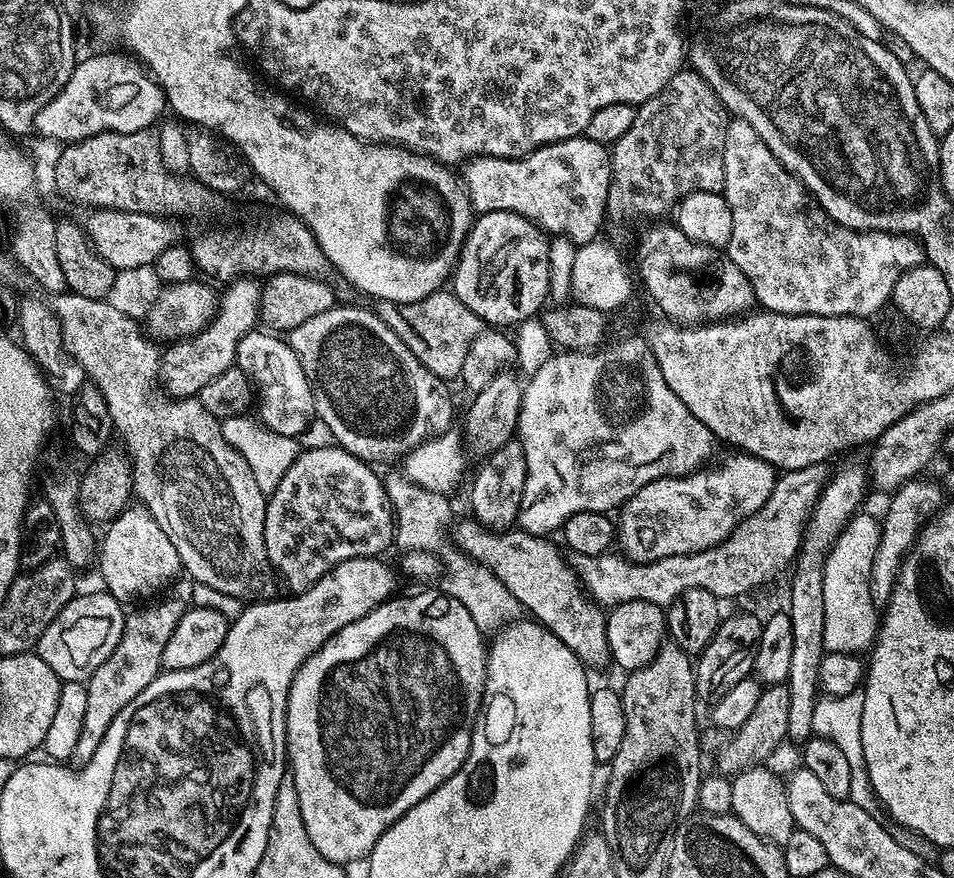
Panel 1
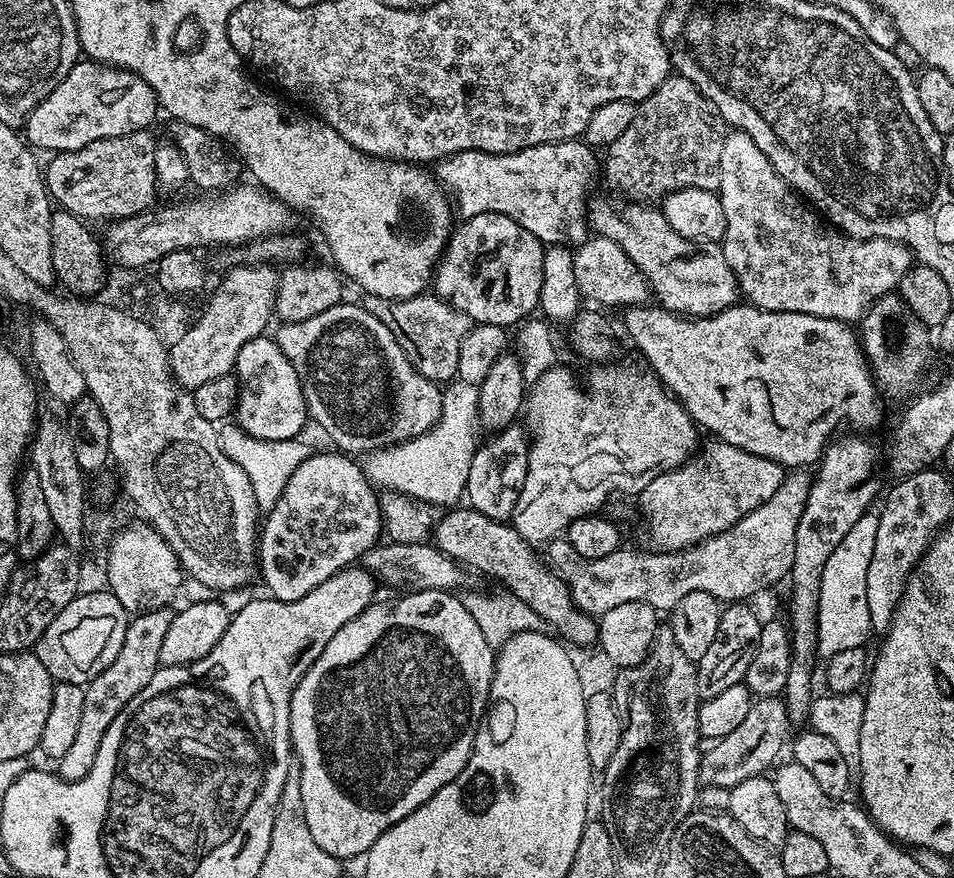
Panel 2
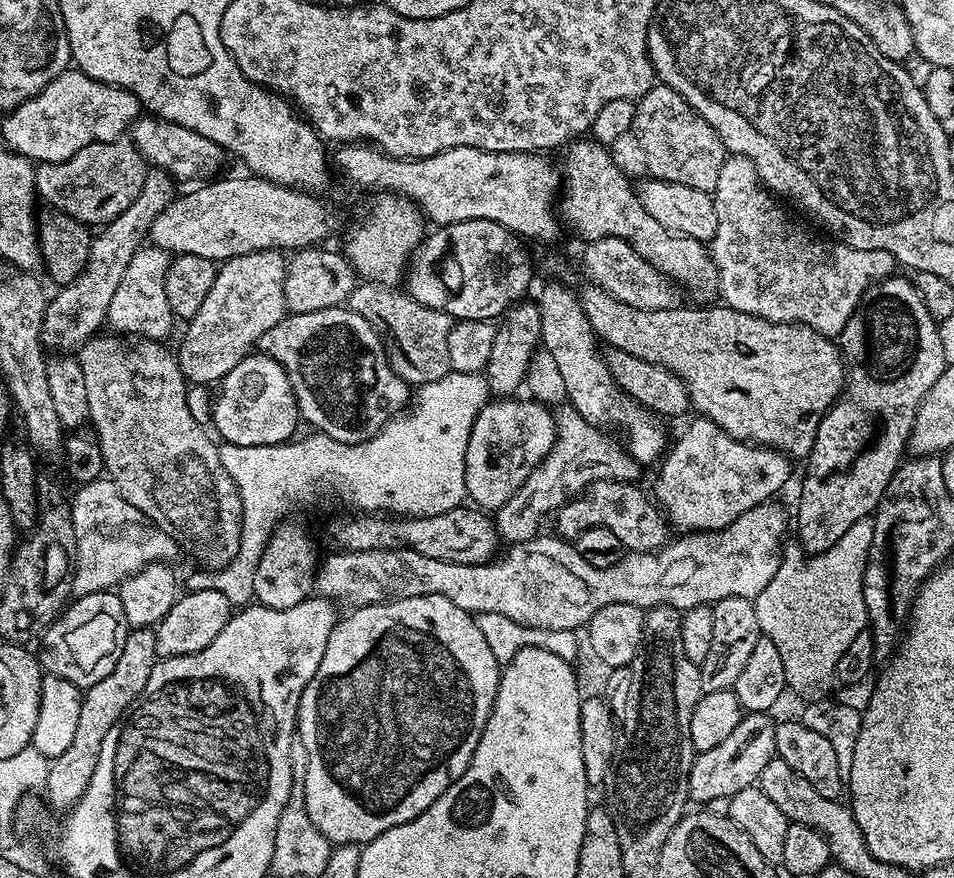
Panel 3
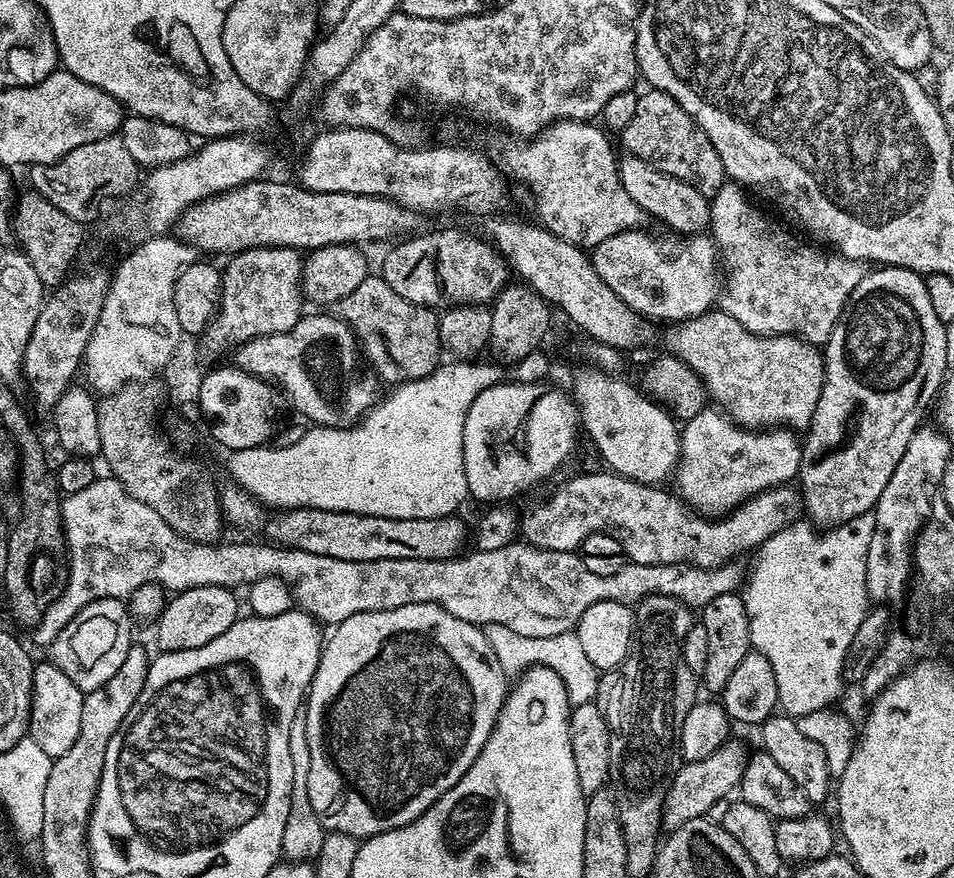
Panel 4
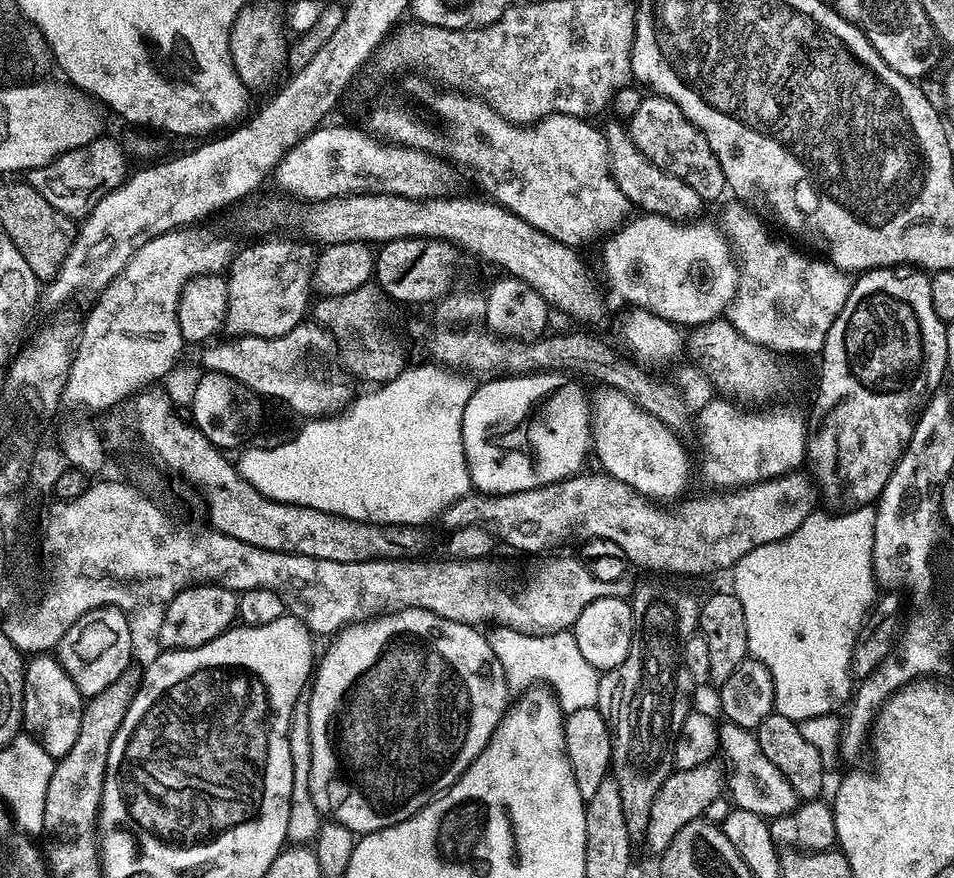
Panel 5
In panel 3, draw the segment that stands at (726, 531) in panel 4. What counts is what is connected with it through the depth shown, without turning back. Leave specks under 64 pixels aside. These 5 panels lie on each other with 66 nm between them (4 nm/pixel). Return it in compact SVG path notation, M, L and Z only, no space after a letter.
M599 480L588 485L580 495L567 500L556 513L555 535L575 538L588 528L612 531L628 552L657 552L669 543L670 525L655 499L640 489L641 485L627 480Z

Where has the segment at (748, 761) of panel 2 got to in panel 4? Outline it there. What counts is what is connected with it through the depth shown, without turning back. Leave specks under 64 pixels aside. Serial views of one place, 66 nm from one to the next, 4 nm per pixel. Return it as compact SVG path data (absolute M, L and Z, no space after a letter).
M724 743L718 751L710 754L710 758L687 762L676 769L676 775L672 777L668 792L664 795L662 824L665 829L671 830L691 820L707 817L714 802L728 800L737 791L744 773L746 756L740 753L738 745L732 743Z

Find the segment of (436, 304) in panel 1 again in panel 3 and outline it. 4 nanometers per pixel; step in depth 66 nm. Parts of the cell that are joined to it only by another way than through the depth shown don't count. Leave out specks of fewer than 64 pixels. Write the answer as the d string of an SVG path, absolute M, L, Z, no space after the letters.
M373 280L357 283L346 304L354 314L362 314L371 325L376 326L389 355L403 354L406 370L404 369L402 375L408 385L438 382L438 378L449 372L448 339L454 320L445 309L422 306L422 302L408 295L407 291L397 290L386 284L376 284Z

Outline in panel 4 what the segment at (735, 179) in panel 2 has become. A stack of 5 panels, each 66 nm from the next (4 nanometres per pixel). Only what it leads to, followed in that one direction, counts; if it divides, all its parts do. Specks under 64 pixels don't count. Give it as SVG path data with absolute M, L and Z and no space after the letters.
M726 182L710 200L710 232L726 273L723 311L759 336L799 336L810 344L827 344L850 294L866 275L865 265L815 243L803 244L794 233L759 212L747 195L741 185Z

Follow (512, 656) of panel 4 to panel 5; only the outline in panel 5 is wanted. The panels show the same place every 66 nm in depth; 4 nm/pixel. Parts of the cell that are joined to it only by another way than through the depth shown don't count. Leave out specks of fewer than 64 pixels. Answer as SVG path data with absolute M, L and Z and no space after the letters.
M497 625L493 631L487 633L491 650L502 665L503 673L506 674L507 684L510 688L522 686L524 688L538 682L547 682L553 689L554 698L558 708L563 713L569 714L582 709L590 709L599 705L600 698L600 673L596 668L590 665L590 662L582 655L582 650L578 647L577 639L574 638L569 629L558 632L545 633L542 636L533 636L531 634L515 631L508 625Z

